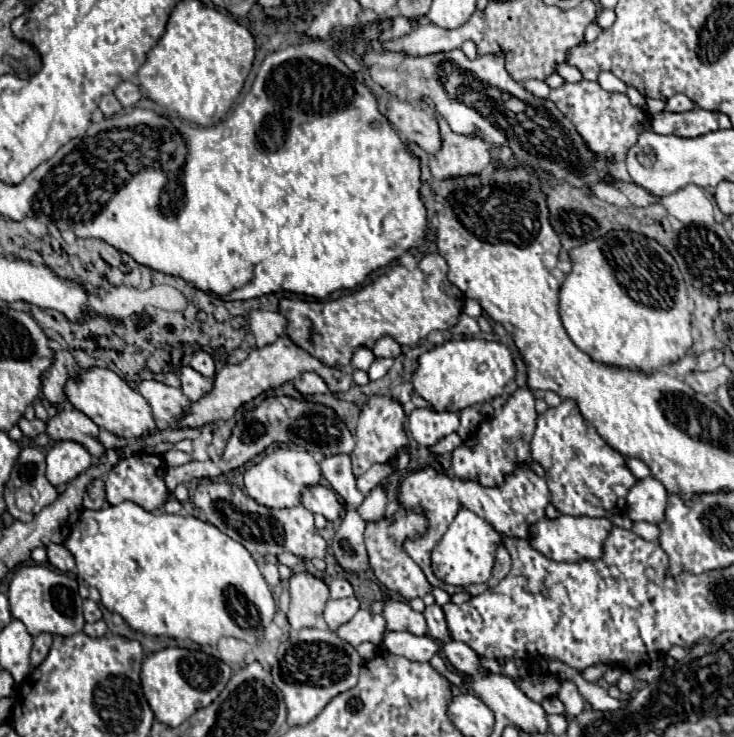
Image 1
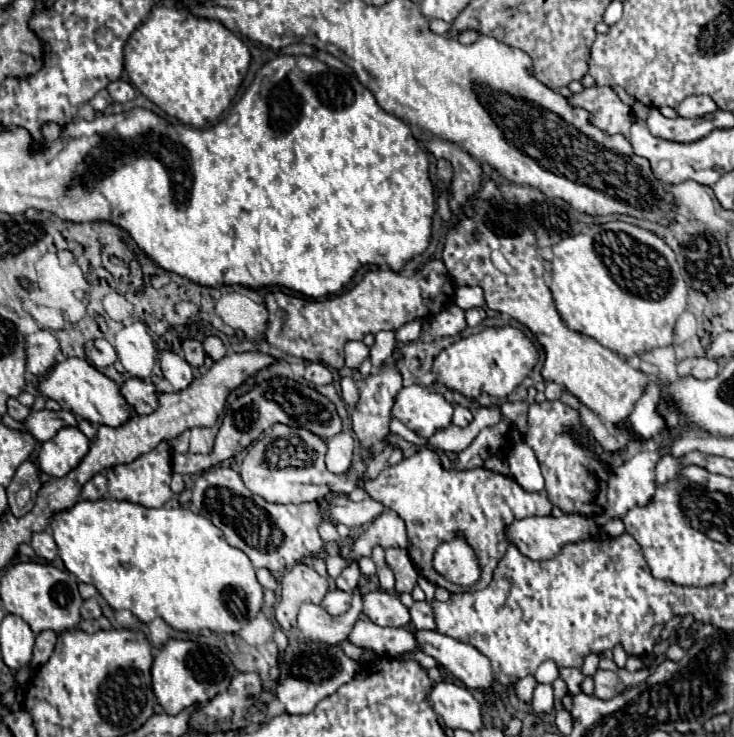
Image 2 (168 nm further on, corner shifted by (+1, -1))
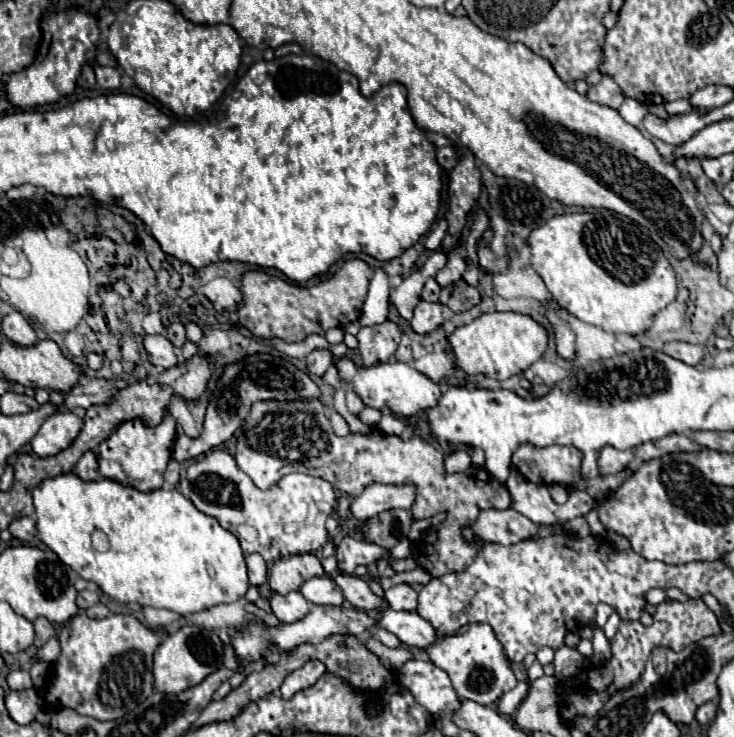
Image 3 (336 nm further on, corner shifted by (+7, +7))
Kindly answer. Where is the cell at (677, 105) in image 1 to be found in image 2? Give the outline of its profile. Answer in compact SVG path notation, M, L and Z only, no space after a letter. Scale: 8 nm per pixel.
M692 95L692 97L686 97L680 105L678 105L678 115L680 117L704 117L704 115L710 115L714 111L718 111L716 103L708 97L708 95Z

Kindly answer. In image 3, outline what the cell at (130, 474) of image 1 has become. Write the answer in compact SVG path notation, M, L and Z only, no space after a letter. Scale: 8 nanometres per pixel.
M166 409L164 419L156 425L150 427L146 425L142 419L130 419L130 421L122 421L116 431L98 445L98 471L102 473L102 477L108 479L116 479L120 483L128 483L130 487L136 487L140 491L152 491L152 487L164 487L164 471L166 465L172 457L172 443L176 437L176 419L170 415L170 411Z

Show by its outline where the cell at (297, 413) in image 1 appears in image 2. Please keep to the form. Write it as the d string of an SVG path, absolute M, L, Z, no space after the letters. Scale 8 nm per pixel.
M276 377L268 383L256 385L250 393L238 397L228 407L228 411L222 419L220 431L216 435L216 443L214 443L212 453L208 453L208 455L192 455L192 453L174 455L172 457L172 471L180 473L180 475L186 475L186 473L194 475L194 473L208 471L210 467L238 455L242 449L246 449L250 443L254 443L266 429L270 429L276 423L308 429L310 433L322 437L324 441L328 441L330 437L334 437L342 431L342 421L336 413L336 407L324 395L320 395L316 389L300 385L296 381Z

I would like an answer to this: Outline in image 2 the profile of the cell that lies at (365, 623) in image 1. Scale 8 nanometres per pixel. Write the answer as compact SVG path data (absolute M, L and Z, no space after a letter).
M354 593L352 609L346 615L338 617L328 615L320 605L304 603L298 613L298 629L306 639L338 645L348 641L348 635L354 623L358 621L360 613L362 613L362 597L358 593Z

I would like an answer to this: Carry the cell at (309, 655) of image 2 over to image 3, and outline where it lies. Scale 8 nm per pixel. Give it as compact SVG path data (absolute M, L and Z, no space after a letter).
M310 661L310 663L306 663L304 667L292 671L292 673L284 679L284 683L282 683L282 687L280 687L282 697L284 697L284 699L292 699L294 693L298 693L298 691L302 691L302 689L306 689L306 687L312 687L324 673L326 673L326 667L324 667L324 663L320 663L320 661Z

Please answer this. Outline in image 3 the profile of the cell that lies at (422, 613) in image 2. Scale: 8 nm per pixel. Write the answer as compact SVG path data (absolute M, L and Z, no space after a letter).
M402 583L402 585L390 587L390 589L386 591L384 599L386 599L388 605L390 605L392 609L396 609L396 611L414 611L414 609L416 609L416 595L418 595L418 593L416 593L410 585Z

